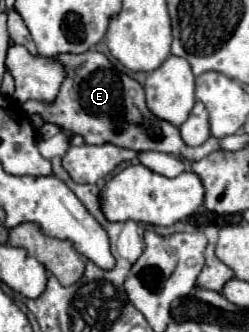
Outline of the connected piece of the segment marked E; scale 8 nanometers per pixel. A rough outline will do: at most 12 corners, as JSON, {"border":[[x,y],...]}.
{"border":[[104,53],[54,57],[66,77],[52,103],[26,101],[88,145],[182,155],[178,127],[154,117],[144,87]]}

